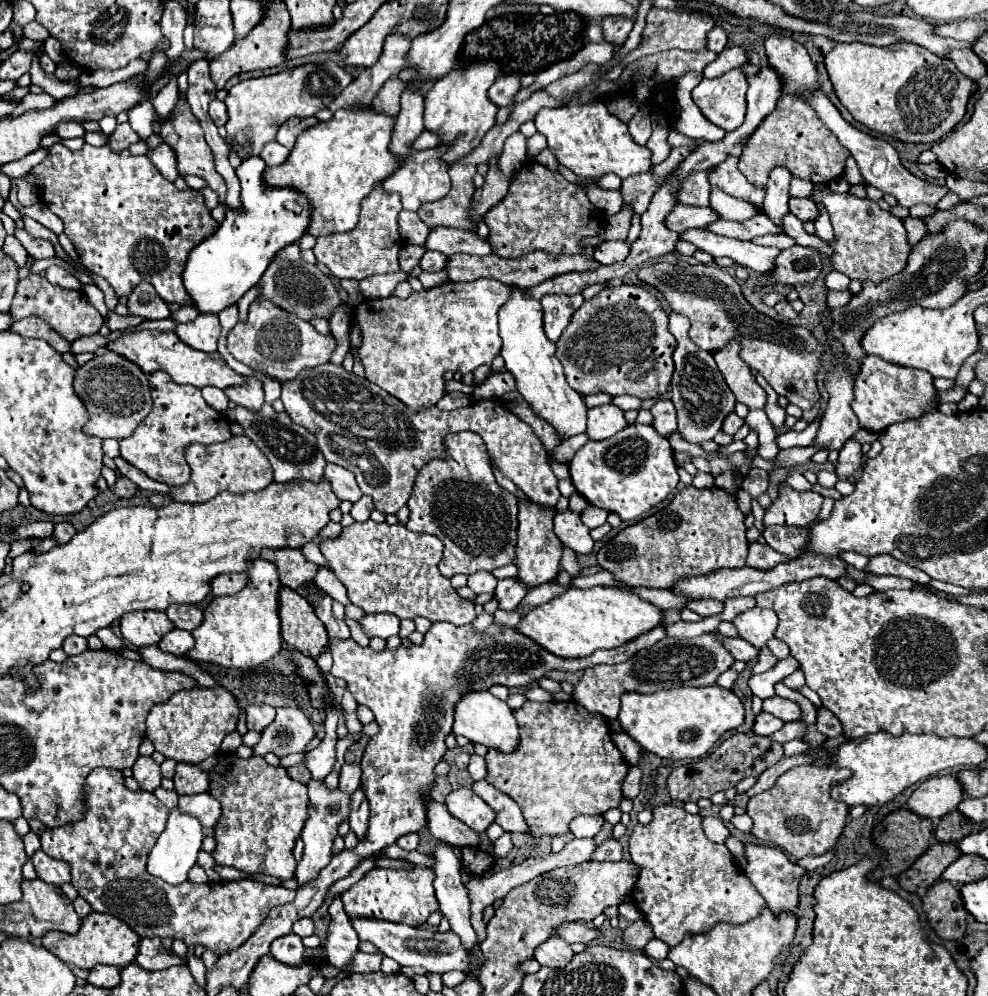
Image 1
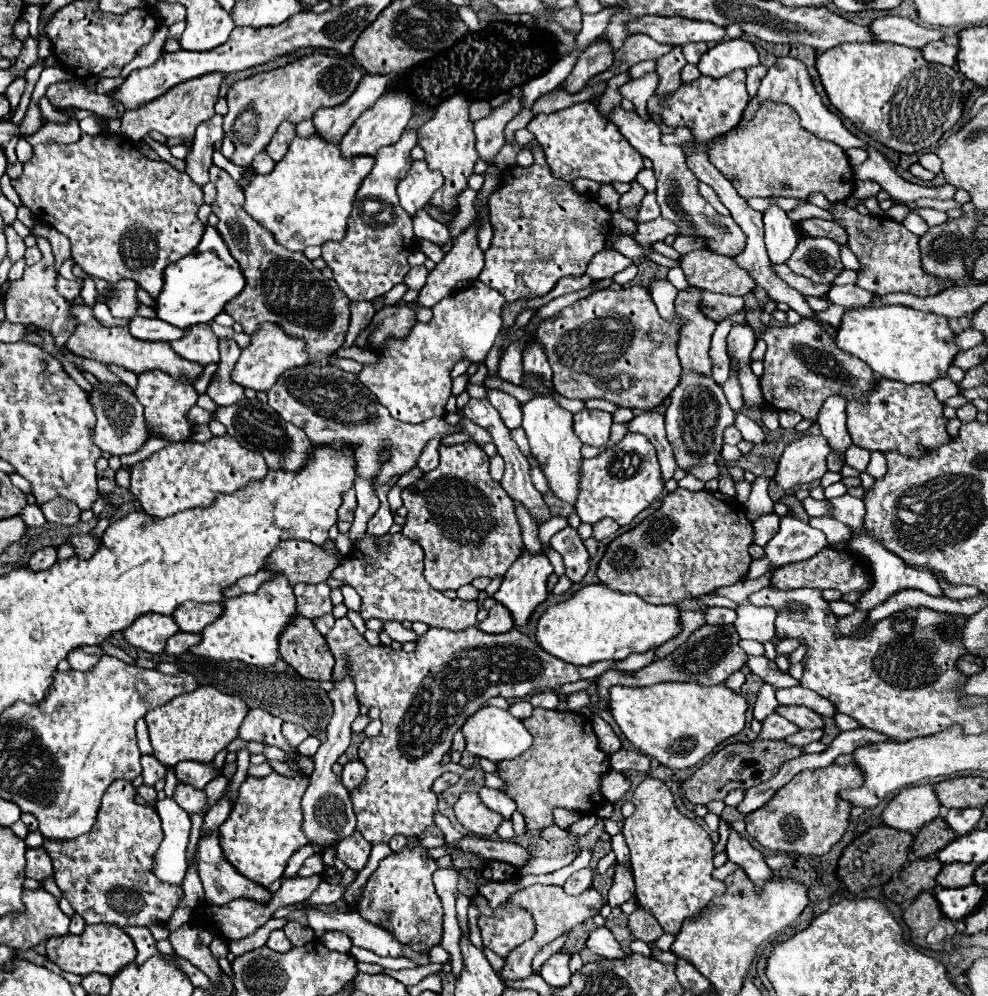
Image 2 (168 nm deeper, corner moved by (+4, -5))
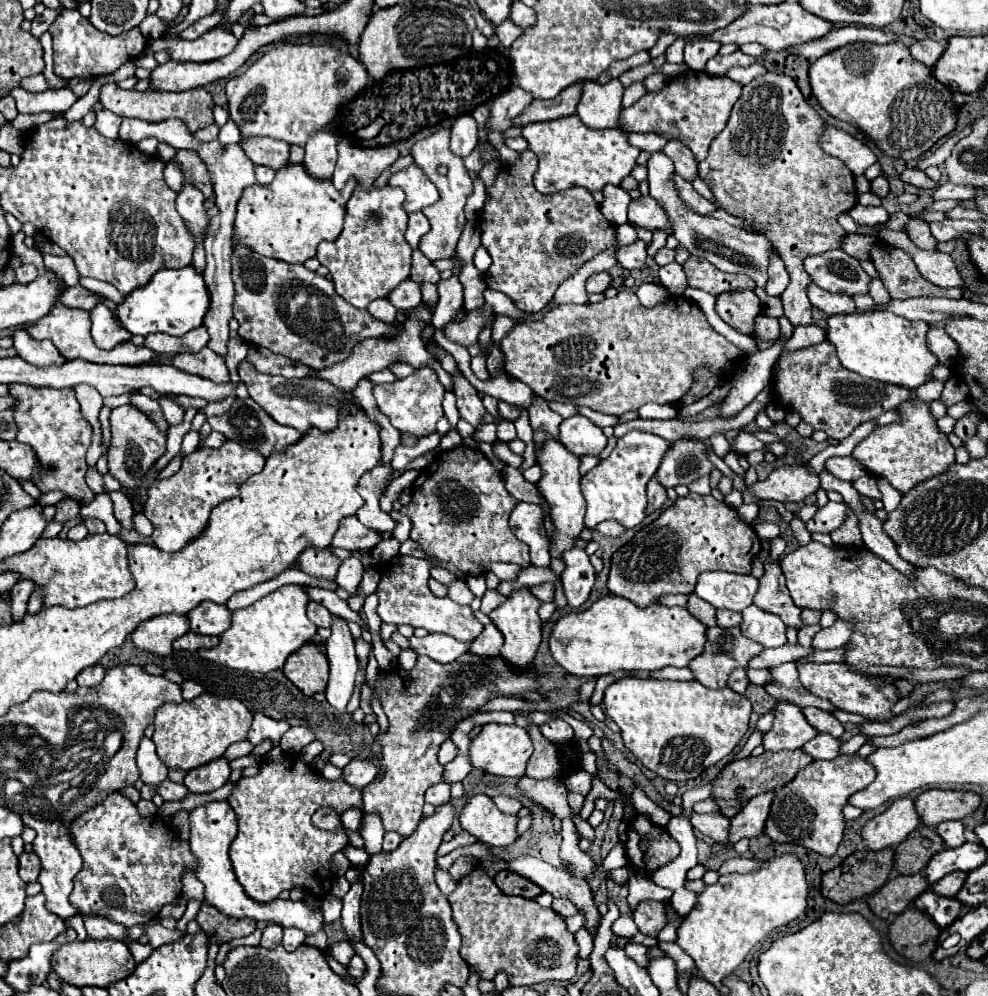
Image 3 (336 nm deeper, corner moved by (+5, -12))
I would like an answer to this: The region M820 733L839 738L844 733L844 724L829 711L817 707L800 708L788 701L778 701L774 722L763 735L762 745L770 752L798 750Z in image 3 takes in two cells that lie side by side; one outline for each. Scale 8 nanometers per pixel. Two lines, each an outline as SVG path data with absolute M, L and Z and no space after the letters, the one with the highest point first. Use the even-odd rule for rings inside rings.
M778 701L774 709L774 722L763 735L762 745L770 752L798 750L817 734L820 732L810 727L802 708L788 701Z
M805 707L802 711L805 720L817 732L829 734L833 738L839 738L844 733L844 724L834 718L831 712L820 710L817 707Z

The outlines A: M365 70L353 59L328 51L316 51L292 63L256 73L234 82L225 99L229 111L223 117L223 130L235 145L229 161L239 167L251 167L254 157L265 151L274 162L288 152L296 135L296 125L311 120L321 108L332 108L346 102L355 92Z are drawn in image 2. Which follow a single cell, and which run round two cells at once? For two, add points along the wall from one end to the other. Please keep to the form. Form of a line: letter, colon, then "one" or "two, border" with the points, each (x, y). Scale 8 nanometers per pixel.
A: two, border (295, 126), (288, 120), (284, 120), (273, 133), (265, 150)

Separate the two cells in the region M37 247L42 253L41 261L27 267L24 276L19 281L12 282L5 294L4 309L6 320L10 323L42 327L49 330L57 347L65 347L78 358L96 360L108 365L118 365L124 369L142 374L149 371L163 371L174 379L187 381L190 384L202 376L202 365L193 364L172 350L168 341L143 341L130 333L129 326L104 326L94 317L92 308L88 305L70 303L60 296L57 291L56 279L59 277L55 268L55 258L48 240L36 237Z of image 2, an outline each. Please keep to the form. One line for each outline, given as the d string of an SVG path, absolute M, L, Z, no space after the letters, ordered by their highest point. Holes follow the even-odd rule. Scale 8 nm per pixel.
M36 237L37 247L42 253L41 261L27 267L24 276L19 281L12 282L5 294L4 309L6 320L10 323L27 325L28 327L42 327L49 330L52 338L57 342L57 347L66 345L67 337L70 337L74 329L75 321L70 316L71 303L60 296L57 291L56 279L59 277L55 268L55 258L48 240Z
M71 303L70 316L73 317L75 326L71 330L70 337L67 337L64 347L80 359L96 360L105 363L105 365L112 363L112 365L118 365L136 374L154 370L163 371L163 373L174 376L174 379L187 381L190 384L202 376L203 366L183 360L172 350L168 341L143 341L143 339L137 339L130 333L129 326L104 326L94 317L92 308L86 304Z

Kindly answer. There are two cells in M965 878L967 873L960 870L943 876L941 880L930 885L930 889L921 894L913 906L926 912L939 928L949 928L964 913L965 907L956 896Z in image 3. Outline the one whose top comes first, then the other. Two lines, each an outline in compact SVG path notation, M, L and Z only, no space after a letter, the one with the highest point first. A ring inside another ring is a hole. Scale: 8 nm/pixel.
M956 870L956 872L951 872L951 874L943 876L943 878L935 882L935 884L930 885L930 889L938 896L955 898L958 892L960 892L965 878L967 878L966 872Z
M932 889L921 894L913 906L926 912L942 929L949 928L949 925L953 924L965 909L956 897L938 896Z

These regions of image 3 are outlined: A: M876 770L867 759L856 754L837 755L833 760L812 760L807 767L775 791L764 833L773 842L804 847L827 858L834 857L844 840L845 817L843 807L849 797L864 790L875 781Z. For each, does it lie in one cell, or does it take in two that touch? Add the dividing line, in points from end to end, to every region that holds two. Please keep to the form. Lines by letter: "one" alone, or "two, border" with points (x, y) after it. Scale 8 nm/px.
A: one

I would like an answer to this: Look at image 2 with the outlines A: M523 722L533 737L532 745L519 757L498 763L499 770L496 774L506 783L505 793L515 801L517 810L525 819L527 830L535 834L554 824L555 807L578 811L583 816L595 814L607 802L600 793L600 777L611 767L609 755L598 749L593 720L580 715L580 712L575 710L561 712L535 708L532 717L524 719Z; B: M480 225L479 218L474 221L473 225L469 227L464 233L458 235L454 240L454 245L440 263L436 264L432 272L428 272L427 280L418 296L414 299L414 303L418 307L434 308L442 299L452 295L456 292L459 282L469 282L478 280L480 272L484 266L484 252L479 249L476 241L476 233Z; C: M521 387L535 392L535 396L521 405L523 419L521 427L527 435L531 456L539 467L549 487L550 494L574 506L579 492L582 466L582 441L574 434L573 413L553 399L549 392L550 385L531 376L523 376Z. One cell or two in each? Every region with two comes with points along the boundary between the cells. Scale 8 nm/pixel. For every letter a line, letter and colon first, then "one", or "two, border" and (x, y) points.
A: one
B: one
C: one

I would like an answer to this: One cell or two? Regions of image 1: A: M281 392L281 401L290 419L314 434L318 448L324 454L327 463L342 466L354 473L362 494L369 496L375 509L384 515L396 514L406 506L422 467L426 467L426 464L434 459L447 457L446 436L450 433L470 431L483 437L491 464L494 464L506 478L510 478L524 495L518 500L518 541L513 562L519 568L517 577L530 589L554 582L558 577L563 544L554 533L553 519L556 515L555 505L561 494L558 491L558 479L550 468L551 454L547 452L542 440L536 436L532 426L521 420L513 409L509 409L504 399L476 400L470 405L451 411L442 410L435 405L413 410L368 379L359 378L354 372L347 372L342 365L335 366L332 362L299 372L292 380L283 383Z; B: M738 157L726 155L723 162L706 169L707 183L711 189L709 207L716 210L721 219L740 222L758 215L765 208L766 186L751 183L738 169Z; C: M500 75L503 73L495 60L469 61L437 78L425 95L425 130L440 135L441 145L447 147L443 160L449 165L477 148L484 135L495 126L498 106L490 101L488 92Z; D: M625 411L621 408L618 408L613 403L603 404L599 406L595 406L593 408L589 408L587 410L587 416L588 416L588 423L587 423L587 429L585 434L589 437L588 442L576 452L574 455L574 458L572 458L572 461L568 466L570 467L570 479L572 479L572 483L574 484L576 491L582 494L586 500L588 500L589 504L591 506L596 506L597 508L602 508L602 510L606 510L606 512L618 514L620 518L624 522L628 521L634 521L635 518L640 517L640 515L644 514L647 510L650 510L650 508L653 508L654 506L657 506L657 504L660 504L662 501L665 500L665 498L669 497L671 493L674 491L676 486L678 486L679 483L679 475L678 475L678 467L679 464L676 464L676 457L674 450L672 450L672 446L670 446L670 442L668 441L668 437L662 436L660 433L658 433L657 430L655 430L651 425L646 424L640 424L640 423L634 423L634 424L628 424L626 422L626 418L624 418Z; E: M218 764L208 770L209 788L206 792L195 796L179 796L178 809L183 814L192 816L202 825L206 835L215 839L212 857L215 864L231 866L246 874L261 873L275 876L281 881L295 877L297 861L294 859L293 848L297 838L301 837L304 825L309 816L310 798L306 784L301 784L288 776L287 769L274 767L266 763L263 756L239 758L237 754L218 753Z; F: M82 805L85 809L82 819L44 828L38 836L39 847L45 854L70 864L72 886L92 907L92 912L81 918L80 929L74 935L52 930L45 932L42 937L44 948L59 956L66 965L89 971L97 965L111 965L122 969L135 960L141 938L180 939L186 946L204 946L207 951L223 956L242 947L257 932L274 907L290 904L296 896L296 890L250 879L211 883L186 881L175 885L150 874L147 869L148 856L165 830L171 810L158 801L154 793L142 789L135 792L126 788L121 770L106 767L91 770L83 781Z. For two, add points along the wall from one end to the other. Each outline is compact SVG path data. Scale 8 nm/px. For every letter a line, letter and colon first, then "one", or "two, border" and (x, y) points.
A: two, border (524, 496), (543, 505), (554, 507)
B: two, border (712, 188), (714, 186), (720, 187), (733, 197), (749, 202), (759, 210)
C: one
D: two, border (627, 423), (612, 436), (600, 440), (589, 439)
E: two, border (206, 791), (220, 804), (221, 808), (221, 814), (213, 826), (211, 834)
F: two, border (92, 911), (109, 913), (121, 919), (140, 939)

